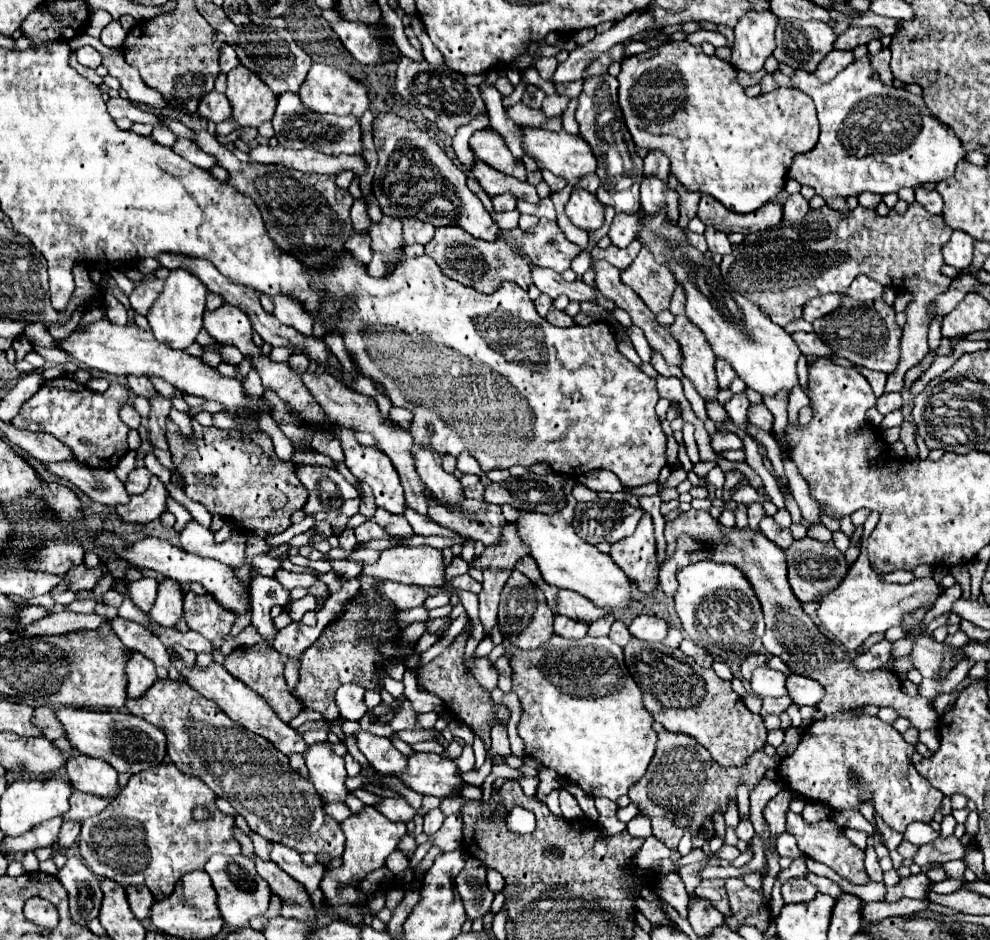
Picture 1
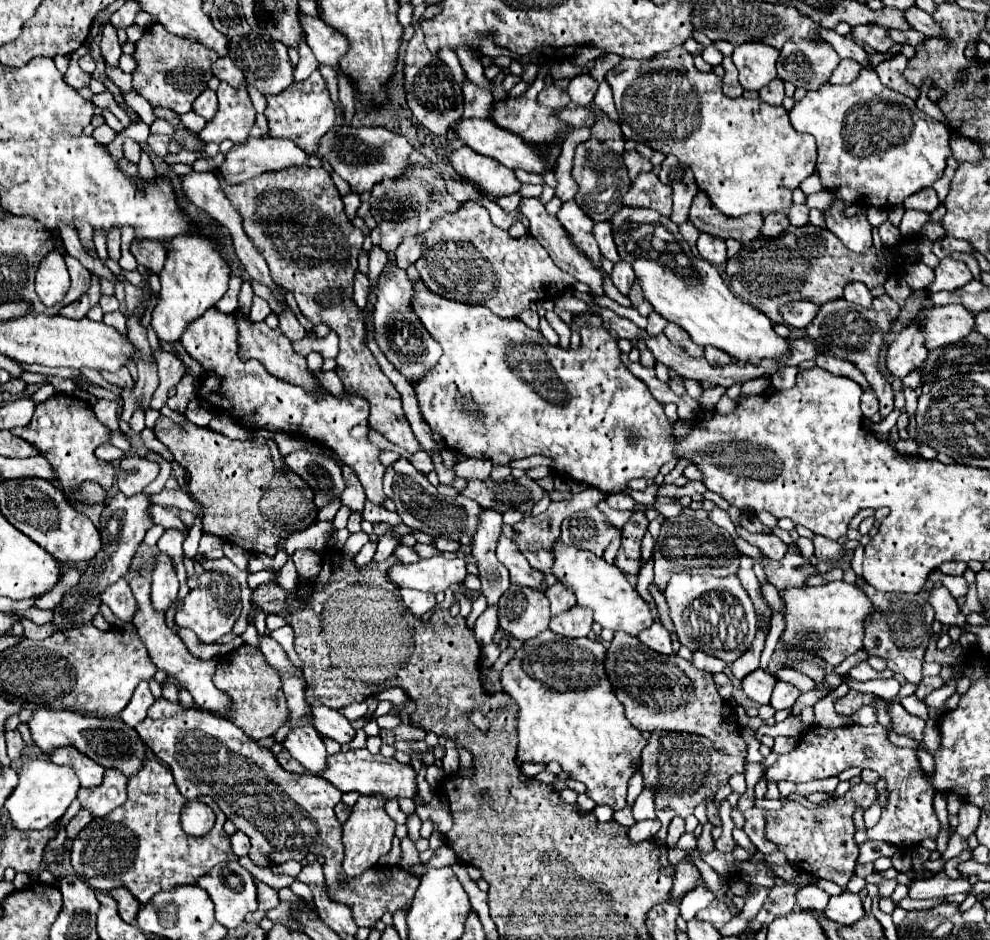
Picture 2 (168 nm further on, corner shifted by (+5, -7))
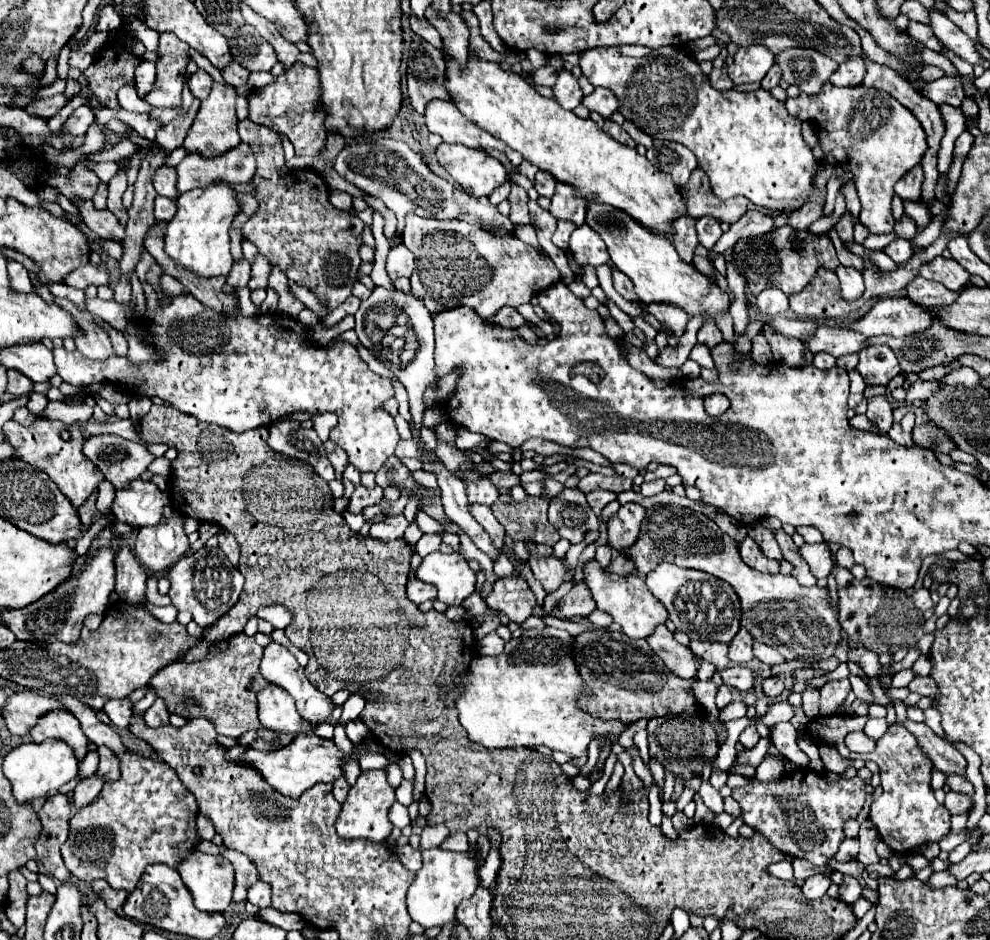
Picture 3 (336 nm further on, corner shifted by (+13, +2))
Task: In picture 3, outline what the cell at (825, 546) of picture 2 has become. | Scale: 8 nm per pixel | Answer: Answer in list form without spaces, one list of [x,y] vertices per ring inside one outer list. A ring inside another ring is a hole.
[[[817,542],[817,544],[803,544],[799,548],[801,558],[809,564],[811,572],[817,578],[827,578],[831,568],[833,568],[833,560],[831,560],[831,550],[827,546],[827,542]]]

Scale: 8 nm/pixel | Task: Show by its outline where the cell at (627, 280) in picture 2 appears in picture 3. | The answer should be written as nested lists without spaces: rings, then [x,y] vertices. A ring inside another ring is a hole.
[[[613,270],[613,286],[615,290],[625,298],[625,300],[637,300],[635,292],[633,292],[633,286],[631,286],[631,280],[627,276],[623,276],[621,270]]]

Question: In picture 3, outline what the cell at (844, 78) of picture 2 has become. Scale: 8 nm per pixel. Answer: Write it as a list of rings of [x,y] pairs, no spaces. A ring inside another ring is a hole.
[[[849,58],[847,62],[839,64],[835,74],[831,74],[831,84],[833,86],[857,86],[863,82],[865,76],[865,64],[861,58]]]

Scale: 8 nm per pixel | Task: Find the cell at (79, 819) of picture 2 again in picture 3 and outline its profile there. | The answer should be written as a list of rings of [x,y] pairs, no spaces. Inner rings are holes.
[[[93,774],[91,778],[87,778],[87,780],[83,780],[83,782],[77,784],[77,788],[73,792],[73,808],[75,808],[75,812],[83,810],[83,806],[89,806],[97,798],[97,794],[101,792],[103,782],[97,780],[97,778],[99,776]]]

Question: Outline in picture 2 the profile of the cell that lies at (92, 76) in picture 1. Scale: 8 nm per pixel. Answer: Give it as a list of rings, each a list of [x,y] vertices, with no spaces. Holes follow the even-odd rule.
[[[81,47],[79,51],[75,51],[75,53],[71,55],[71,63],[69,63],[67,73],[65,73],[65,81],[67,81],[71,87],[75,87],[75,89],[87,87],[89,81],[91,81],[91,75],[87,75],[85,71],[81,71],[81,67],[77,65],[79,57],[85,55],[85,53],[87,53],[87,47]]]

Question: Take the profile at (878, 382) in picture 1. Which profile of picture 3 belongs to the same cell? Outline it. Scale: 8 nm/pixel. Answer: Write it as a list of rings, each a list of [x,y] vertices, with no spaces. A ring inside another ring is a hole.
[[[817,352],[817,354],[813,356],[813,364],[815,364],[817,368],[821,368],[821,370],[827,370],[827,368],[833,368],[833,366],[837,364],[837,358],[831,356],[831,354],[827,354],[827,352]]]

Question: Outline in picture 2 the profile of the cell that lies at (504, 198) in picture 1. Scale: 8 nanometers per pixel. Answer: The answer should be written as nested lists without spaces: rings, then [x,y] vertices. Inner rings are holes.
[[[519,193],[497,199],[497,203],[499,203],[499,207],[503,207],[503,211],[517,211],[519,209],[519,201],[521,201],[521,195]]]

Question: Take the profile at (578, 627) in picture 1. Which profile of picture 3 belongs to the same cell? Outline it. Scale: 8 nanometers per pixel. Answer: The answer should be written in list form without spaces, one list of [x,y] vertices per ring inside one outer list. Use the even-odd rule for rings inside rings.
[[[579,582],[577,586],[573,586],[573,590],[567,596],[563,596],[557,602],[557,606],[551,610],[551,616],[553,618],[559,618],[559,620],[571,620],[575,616],[585,618],[595,608],[597,606],[595,606],[595,600],[591,598],[589,588],[583,586],[583,582]]]

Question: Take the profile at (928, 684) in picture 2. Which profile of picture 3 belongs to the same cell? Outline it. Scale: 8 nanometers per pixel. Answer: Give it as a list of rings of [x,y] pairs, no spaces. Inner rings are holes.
[[[901,670],[901,672],[897,672],[897,674],[891,678],[891,688],[903,688],[903,686],[907,686],[913,678],[915,678],[915,672],[913,672],[913,670]]]

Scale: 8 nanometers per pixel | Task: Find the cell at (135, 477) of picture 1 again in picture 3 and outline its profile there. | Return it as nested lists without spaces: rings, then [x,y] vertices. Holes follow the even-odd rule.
[[[115,434],[87,438],[83,452],[115,488],[127,488],[129,482],[139,478],[155,460],[155,456],[145,446]]]

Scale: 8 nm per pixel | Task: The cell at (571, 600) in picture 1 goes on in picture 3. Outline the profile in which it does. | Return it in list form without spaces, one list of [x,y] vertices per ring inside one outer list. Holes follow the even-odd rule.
[[[527,542],[529,544],[529,550],[531,550],[531,558],[529,558],[529,566],[533,570],[533,576],[541,582],[541,586],[545,588],[547,594],[555,592],[563,578],[565,578],[565,564],[563,560],[559,558],[539,558],[535,554],[535,544],[533,542]]]

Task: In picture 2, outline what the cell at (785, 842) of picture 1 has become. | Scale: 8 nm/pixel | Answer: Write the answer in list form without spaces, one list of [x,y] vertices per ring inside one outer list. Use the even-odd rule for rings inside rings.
[[[753,807],[753,809],[745,811],[743,817],[745,817],[743,831],[749,835],[751,843],[757,847],[757,851],[761,851],[761,853],[777,851],[777,849],[773,847],[773,843],[767,843],[767,839],[765,839],[765,835],[763,835],[763,827],[765,827],[765,823],[763,823],[763,809]]]

